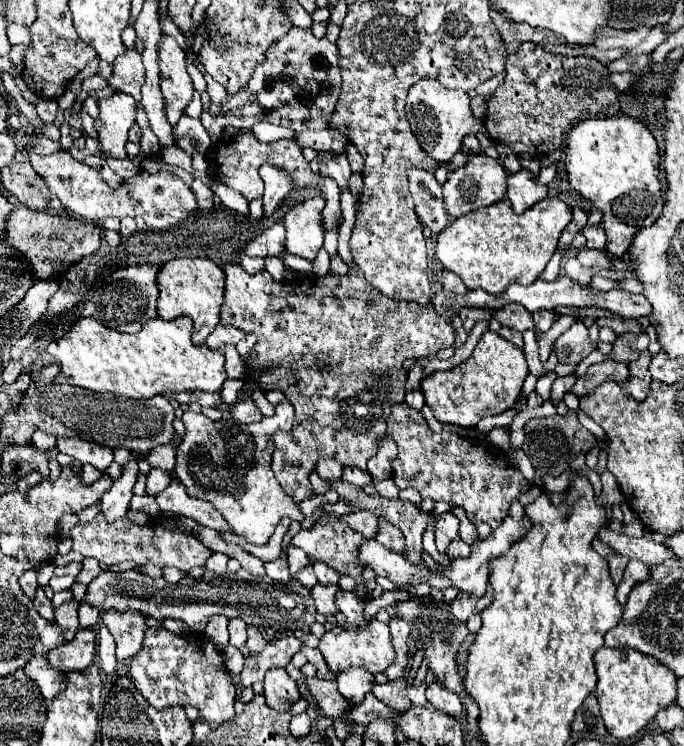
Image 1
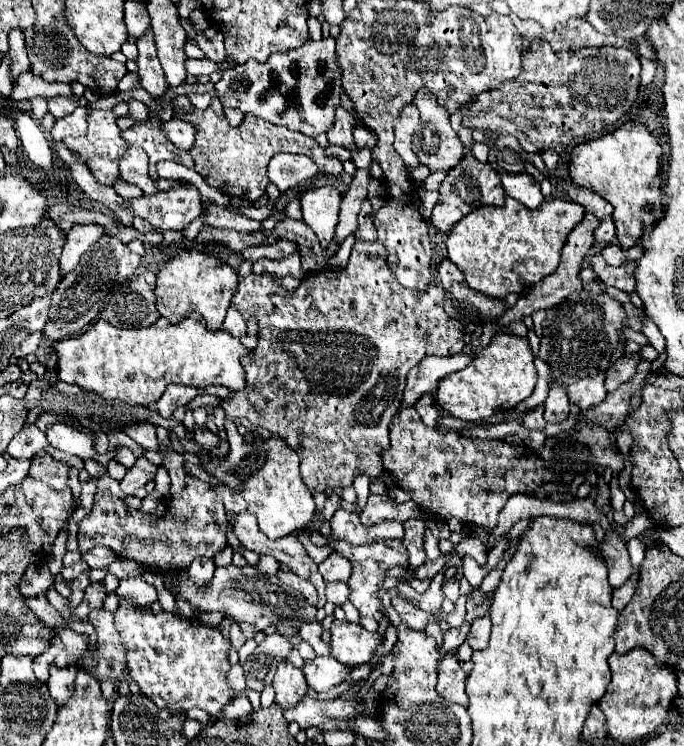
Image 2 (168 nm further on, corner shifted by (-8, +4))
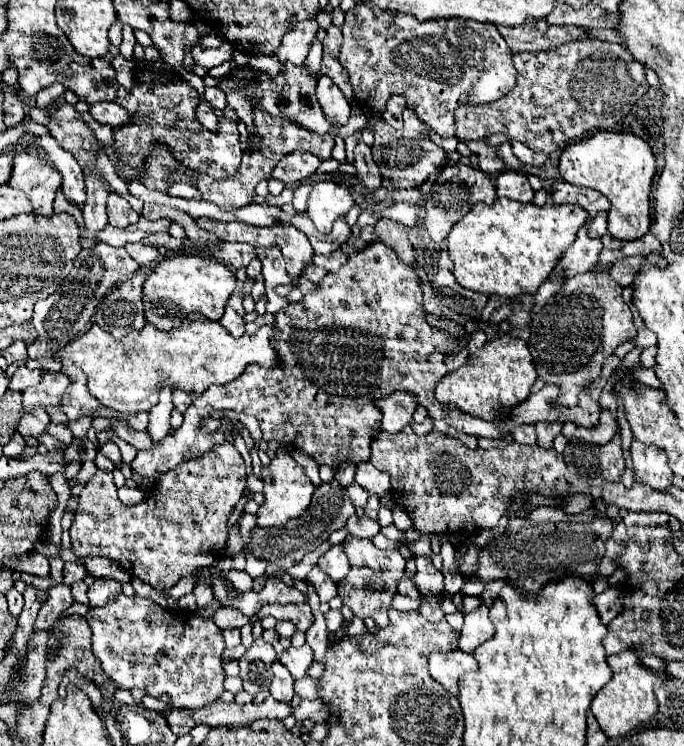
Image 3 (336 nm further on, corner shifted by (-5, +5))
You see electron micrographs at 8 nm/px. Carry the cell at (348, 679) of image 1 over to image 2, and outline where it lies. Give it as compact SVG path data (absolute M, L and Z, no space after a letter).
M316 655L310 661L304 661L302 673L308 681L308 687L312 687L314 691L328 691L330 687L350 679L350 669L346 665L338 663L332 657L320 657L320 655Z

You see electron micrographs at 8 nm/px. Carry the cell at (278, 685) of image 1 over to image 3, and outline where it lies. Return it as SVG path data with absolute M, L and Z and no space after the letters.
M275 662L271 666L273 670L273 682L271 682L271 696L279 702L291 702L293 698L293 676L289 674L289 670L281 664L281 662Z

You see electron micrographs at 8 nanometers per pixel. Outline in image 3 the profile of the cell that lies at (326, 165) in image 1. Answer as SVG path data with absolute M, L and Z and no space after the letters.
M319 76L317 80L317 98L321 100L321 108L331 126L339 128L349 122L349 102L339 90L339 86L329 76Z

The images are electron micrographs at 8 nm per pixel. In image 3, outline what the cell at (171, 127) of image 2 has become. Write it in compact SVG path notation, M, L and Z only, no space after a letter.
M105 102L105 104L91 106L91 116L99 124L109 124L113 128L121 128L131 120L131 114L123 110L123 106L119 106L117 102Z

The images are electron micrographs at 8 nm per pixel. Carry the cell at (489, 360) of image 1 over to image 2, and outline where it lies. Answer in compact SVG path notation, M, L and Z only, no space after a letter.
M496 333L490 345L484 347L468 367L452 375L446 375L438 383L436 397L438 405L452 417L464 421L488 419L496 411L512 409L524 399L528 399L534 393L536 379L538 373L534 367L534 355L528 345L528 339L508 333Z

